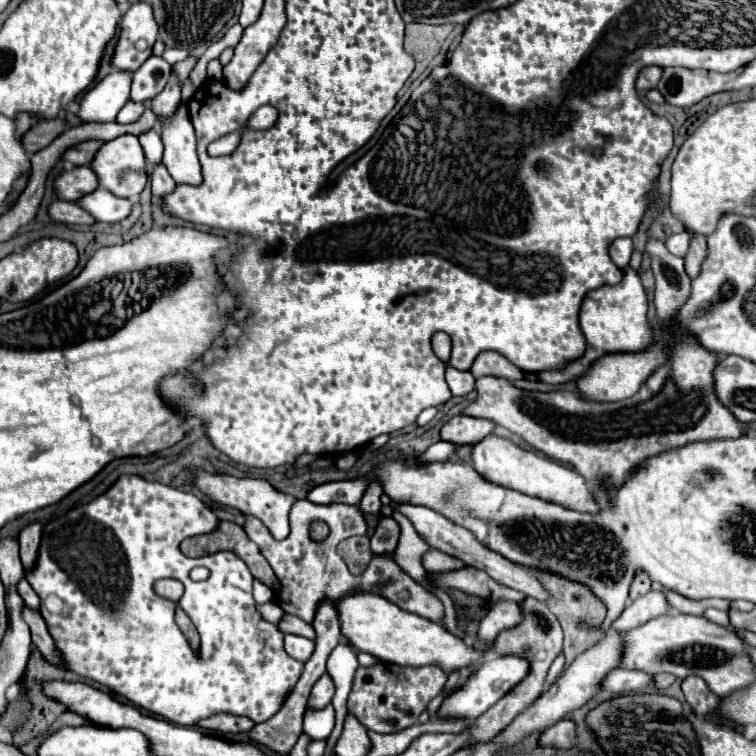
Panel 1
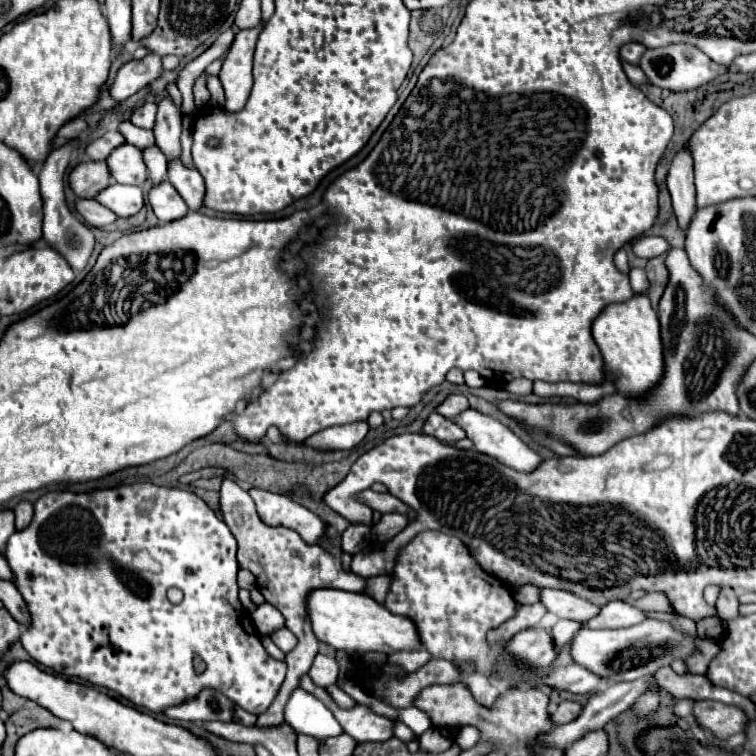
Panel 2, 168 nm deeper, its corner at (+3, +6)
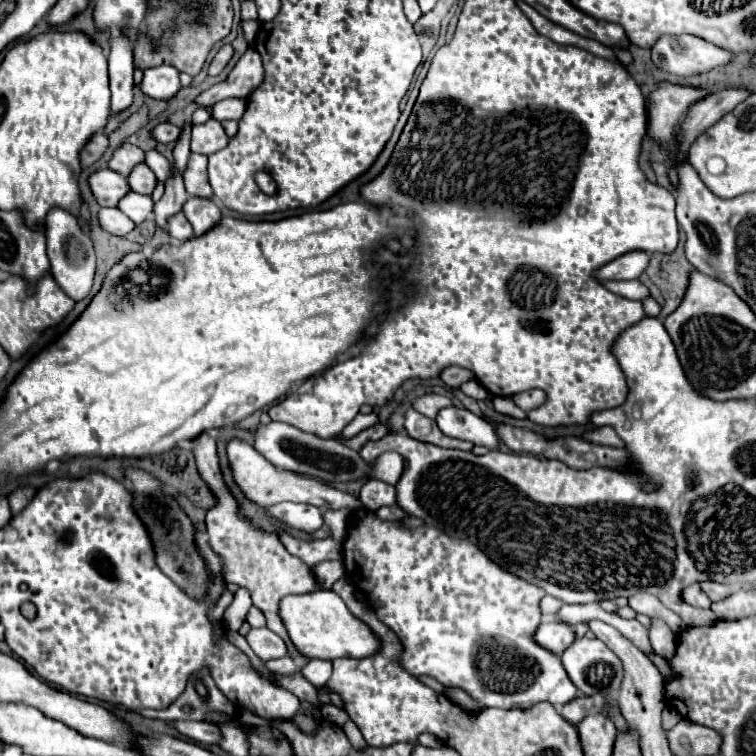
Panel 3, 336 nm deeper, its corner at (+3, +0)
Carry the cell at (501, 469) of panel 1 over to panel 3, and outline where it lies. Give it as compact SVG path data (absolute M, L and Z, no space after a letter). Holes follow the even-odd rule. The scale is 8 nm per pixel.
M447 406L439 410L435 422L445 436L469 440L473 444L487 446L489 450L497 450L497 436L493 432L493 426L465 408Z

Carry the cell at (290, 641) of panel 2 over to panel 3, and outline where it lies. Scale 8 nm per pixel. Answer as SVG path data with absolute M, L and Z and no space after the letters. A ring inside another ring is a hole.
M251 628L245 636L247 644L251 646L251 650L263 660L275 660L275 658L283 658L287 656L287 646L283 642L283 638L279 638L275 632L271 632L269 628Z

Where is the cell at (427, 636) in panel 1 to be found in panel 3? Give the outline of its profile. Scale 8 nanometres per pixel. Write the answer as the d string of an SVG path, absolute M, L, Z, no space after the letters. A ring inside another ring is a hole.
M315 590L301 596L285 596L279 602L279 618L287 628L289 640L305 658L365 658L379 648L377 636L357 620L333 590Z

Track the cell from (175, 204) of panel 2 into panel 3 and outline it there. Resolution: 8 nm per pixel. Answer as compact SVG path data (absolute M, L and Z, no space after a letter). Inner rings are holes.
M183 212L177 214L177 216L173 216L173 220L169 222L169 236L175 238L177 242L193 238L193 228L189 226L189 222L187 222L187 218L185 218Z

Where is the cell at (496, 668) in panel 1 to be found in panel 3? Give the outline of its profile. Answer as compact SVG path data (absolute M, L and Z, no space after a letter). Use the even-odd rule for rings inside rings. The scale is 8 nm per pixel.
M551 620L551 622L543 622L539 626L535 640L543 648L549 648L551 652L561 654L565 648L569 648L569 644L573 644L575 632L573 632L573 626L561 622L561 620Z

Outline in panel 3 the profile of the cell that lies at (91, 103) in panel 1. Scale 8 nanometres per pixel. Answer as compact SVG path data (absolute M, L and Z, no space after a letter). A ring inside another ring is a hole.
M157 66L143 72L141 92L155 100L171 100L181 88L179 70L173 66Z

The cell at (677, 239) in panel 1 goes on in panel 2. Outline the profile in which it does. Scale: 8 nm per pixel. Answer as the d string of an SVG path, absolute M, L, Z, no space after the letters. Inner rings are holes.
M645 236L645 238L633 242L633 252L641 258L653 258L653 256L665 254L669 248L671 248L671 244L663 236Z

